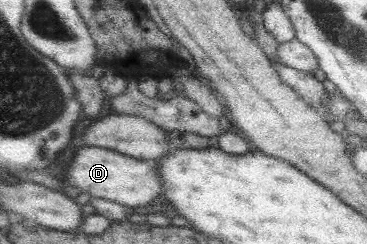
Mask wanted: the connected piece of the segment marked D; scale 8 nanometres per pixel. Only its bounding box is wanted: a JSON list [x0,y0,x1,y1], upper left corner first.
[66,146,164,207]

